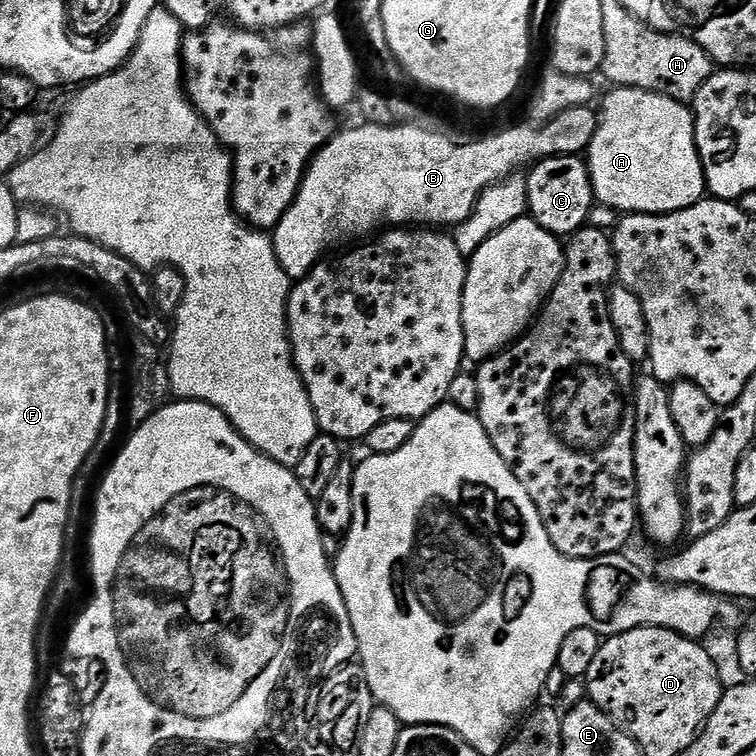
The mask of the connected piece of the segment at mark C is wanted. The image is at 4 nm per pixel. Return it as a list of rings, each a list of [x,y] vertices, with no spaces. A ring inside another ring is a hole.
[[[548,156],[531,165],[526,176],[528,182],[527,215],[542,230],[561,238],[571,237],[589,223],[594,197],[587,159],[580,156]]]

